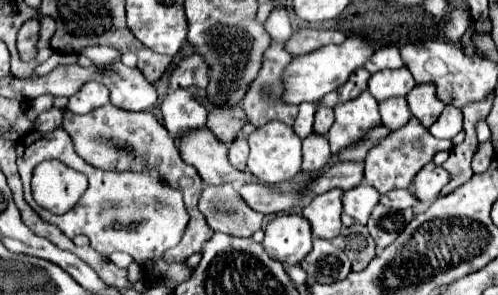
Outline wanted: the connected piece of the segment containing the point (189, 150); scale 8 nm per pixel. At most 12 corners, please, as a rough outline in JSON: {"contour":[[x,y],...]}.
{"contour":[[208,127],[178,139],[182,161],[204,183],[258,183],[228,163]]}

